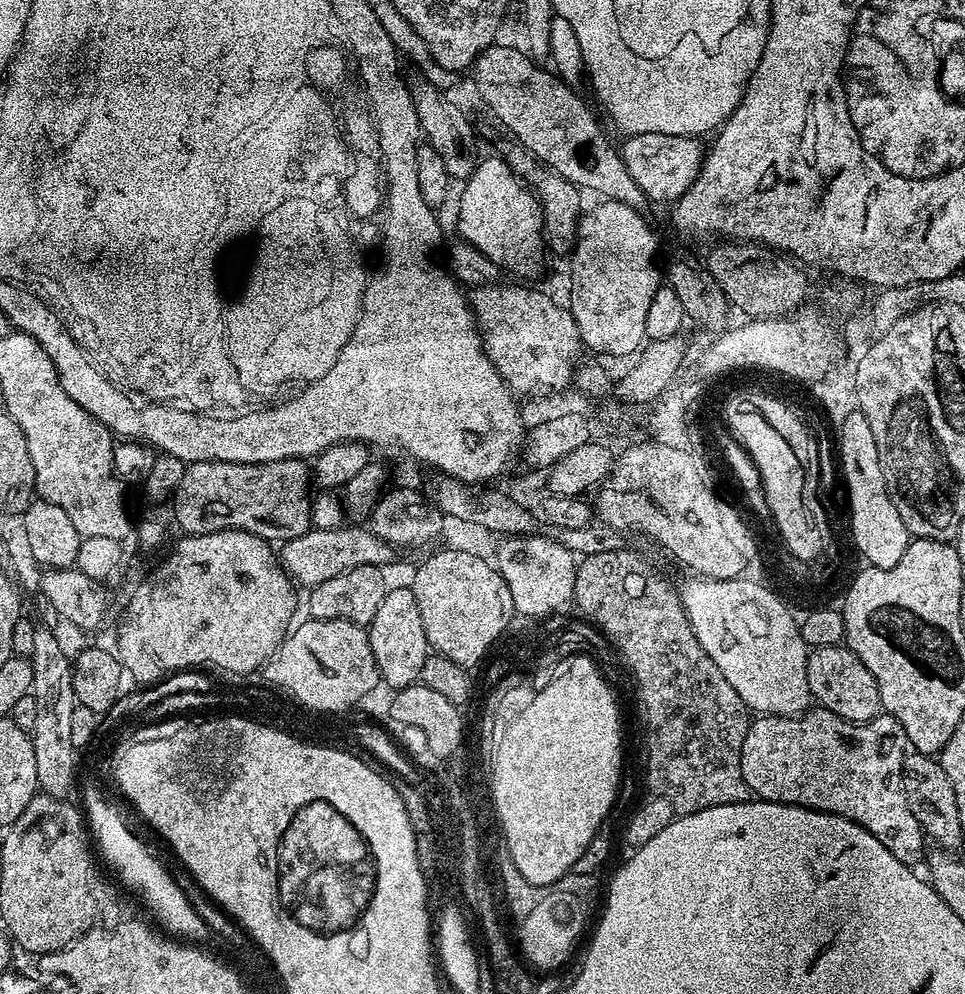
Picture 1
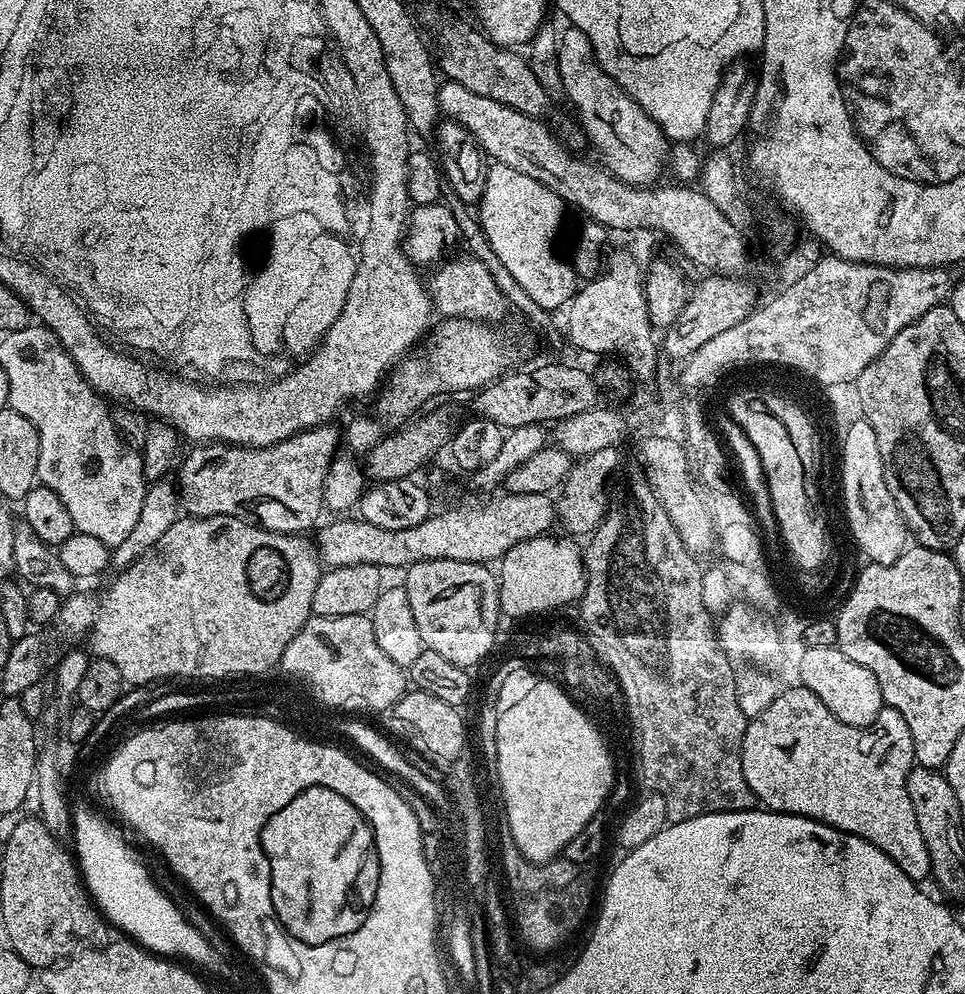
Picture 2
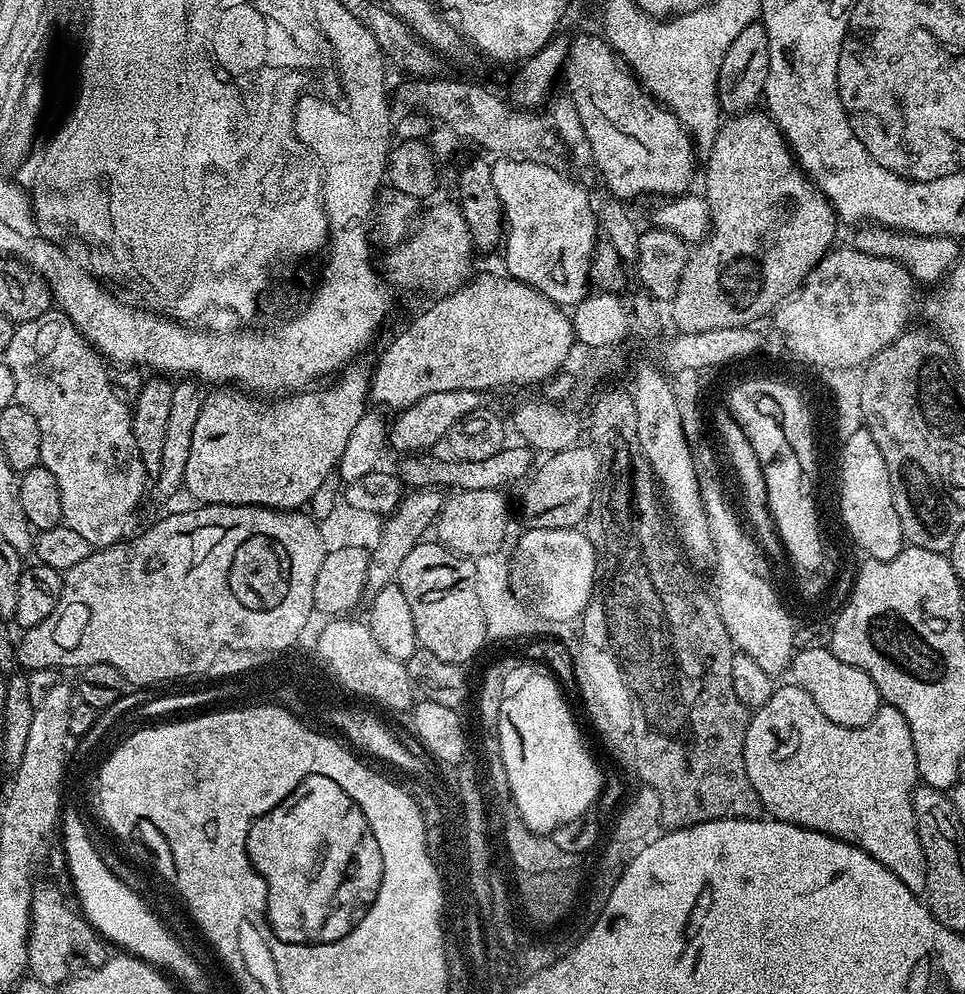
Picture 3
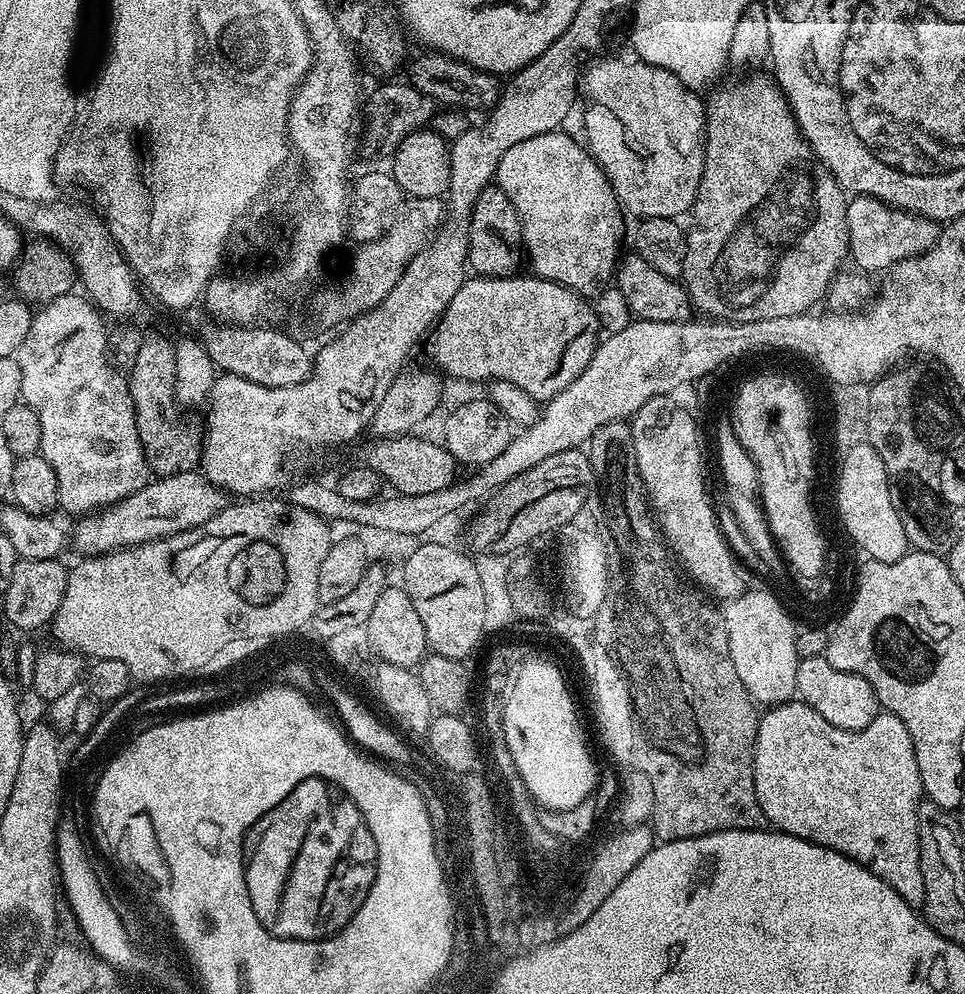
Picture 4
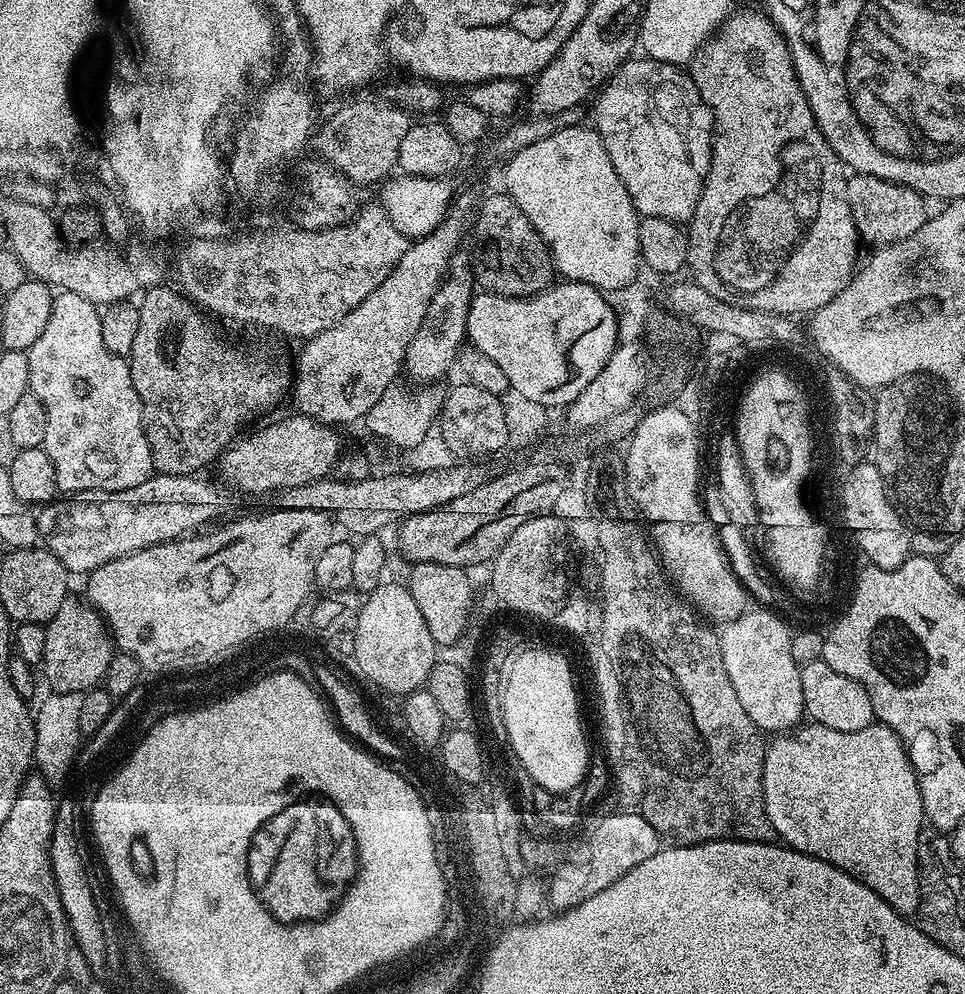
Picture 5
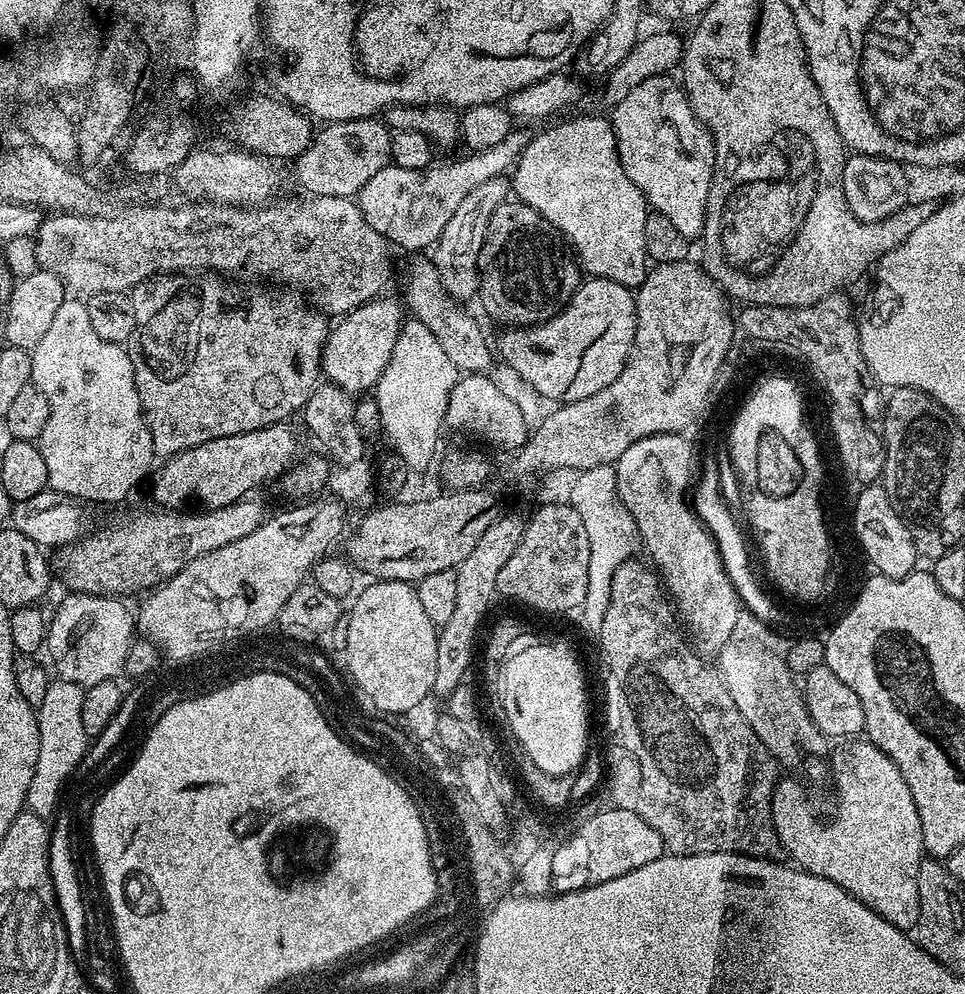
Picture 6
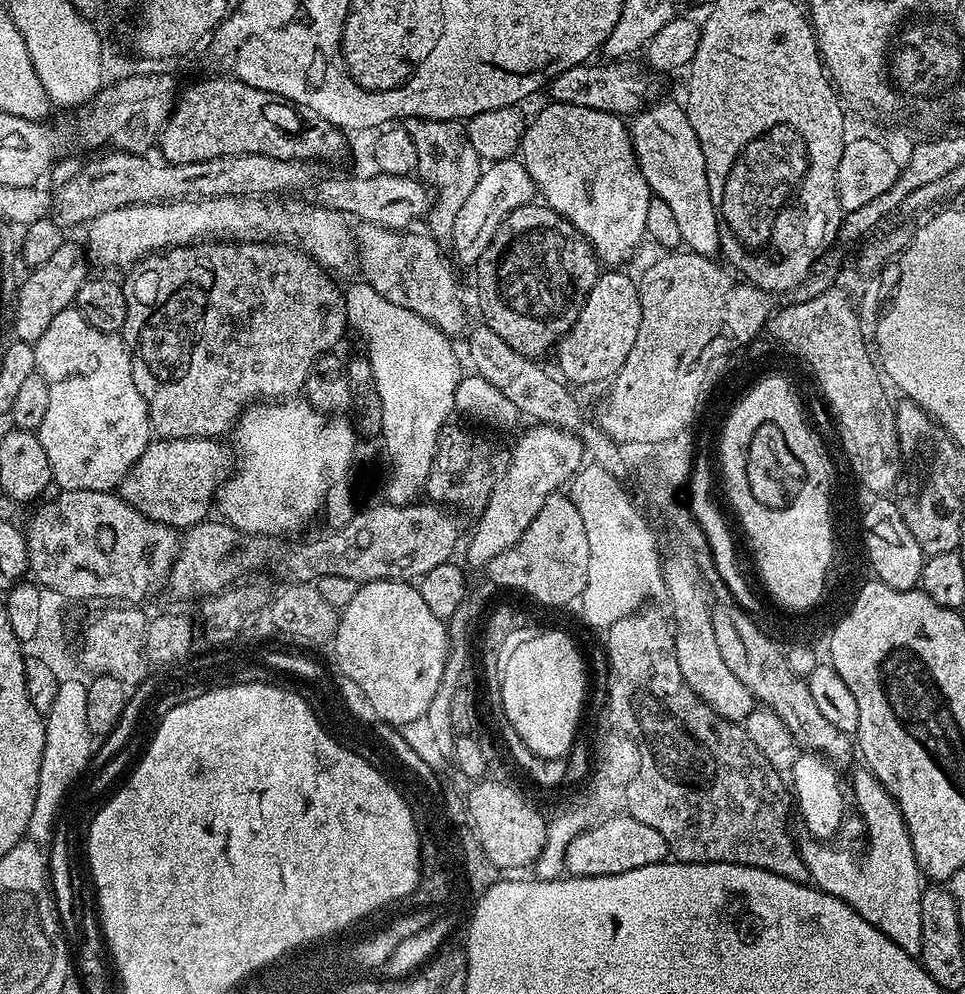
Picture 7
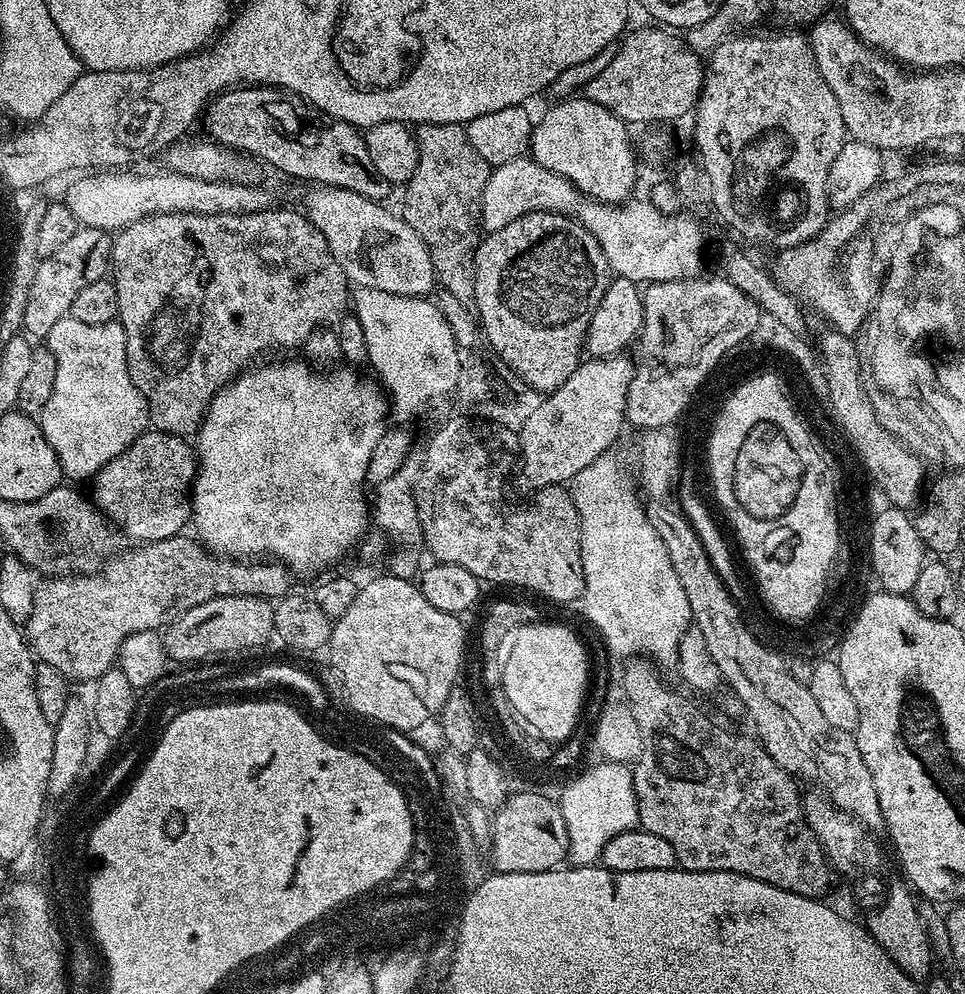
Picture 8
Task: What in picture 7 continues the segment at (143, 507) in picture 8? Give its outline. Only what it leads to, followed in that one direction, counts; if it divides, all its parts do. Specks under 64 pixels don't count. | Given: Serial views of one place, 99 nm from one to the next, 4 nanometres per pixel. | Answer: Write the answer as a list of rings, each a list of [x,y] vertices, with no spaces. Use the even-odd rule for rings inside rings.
[[[174,438],[173,440],[153,439],[148,449],[134,462],[132,469],[124,475],[118,494],[134,510],[138,510],[146,518],[154,522],[162,522],[166,526],[177,530],[187,530],[195,524],[201,524],[203,520],[209,519],[211,508],[217,499],[218,490],[223,489],[225,480],[234,471],[234,456],[228,448],[216,438],[199,440],[198,438]]]

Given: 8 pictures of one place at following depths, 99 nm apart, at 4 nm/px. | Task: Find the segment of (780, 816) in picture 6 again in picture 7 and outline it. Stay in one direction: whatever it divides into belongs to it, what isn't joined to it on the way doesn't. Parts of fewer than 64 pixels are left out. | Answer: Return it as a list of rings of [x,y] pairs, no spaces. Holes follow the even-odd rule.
[[[861,770],[852,776],[852,792],[856,795],[856,804],[864,815],[862,828],[868,831],[868,849],[864,857],[859,860],[848,852],[839,852],[831,843],[821,842],[813,838],[800,840],[798,847],[802,862],[806,862],[808,879],[820,891],[846,902],[855,912],[862,914],[866,922],[874,924],[890,942],[894,942],[906,954],[919,957],[922,950],[922,906],[920,905],[920,893],[922,891],[922,873],[918,862],[914,858],[914,846],[910,842],[910,834],[906,830],[906,822],[902,818],[902,810],[896,805],[896,799],[882,786],[874,773]]]

